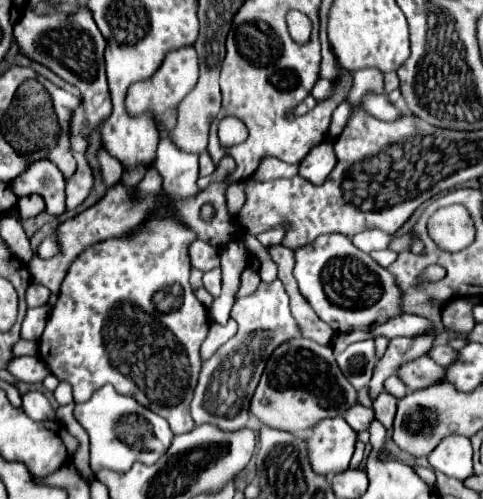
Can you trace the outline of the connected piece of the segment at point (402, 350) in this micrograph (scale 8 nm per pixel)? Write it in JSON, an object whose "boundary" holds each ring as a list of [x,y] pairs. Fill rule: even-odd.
{"boundary":[[[434,329],[432,333],[422,333],[416,337],[390,339],[384,357],[378,361],[378,365],[374,369],[374,375],[370,381],[370,397],[374,399],[382,391],[384,381],[398,369],[398,365],[402,365],[404,361],[412,361],[420,355],[426,355],[426,351],[432,347],[436,335],[438,335],[438,331]]]}

